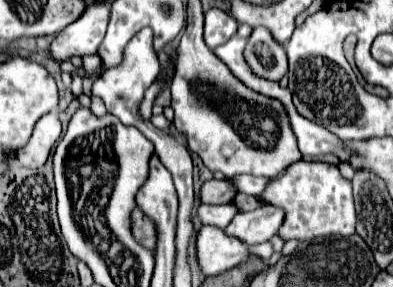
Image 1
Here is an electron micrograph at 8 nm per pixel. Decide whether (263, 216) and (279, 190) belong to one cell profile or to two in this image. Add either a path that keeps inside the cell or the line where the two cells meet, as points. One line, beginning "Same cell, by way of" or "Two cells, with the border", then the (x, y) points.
Two cells, with the border (267, 204), (275, 205), (285, 211), (285, 219), (280, 230), (277, 230), (277, 235)

